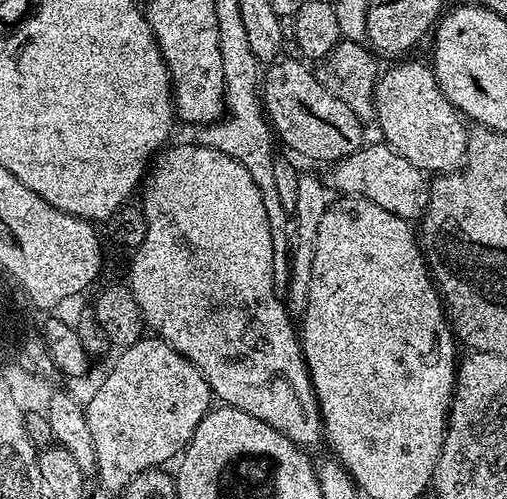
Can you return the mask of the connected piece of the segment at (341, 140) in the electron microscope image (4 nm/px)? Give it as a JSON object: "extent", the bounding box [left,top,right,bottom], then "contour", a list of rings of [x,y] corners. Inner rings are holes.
{"extent":[262,57,365,164],"contour":[[[285,57],[267,67],[262,74],[264,113],[274,131],[296,154],[316,162],[335,164],[365,145],[365,123],[361,122],[342,100],[338,100],[320,83],[303,61]],[[285,61],[285,62],[284,62]]]}

